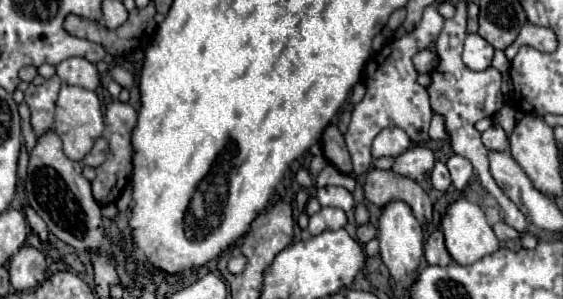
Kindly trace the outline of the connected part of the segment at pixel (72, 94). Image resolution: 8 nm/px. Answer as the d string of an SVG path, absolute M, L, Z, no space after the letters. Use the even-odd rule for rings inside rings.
M62 84L58 102L56 102L56 120L52 126L54 132L58 132L62 144L64 144L64 154L70 160L82 160L94 146L94 142L102 136L104 130L104 116L100 110L100 100L94 92L80 88L80 86L66 86Z

